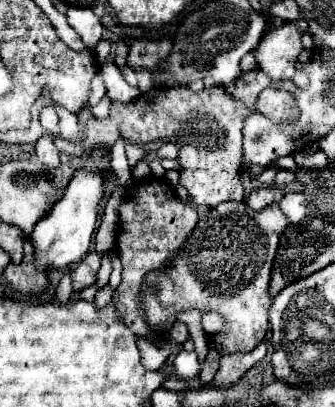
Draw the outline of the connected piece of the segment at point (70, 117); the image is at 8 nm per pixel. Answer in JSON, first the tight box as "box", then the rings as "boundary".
{"box":[54,106,86,144],"boundary":[[[54,106],[56,114],[60,116],[60,136],[64,140],[72,140],[72,142],[78,142],[78,144],[84,144],[86,142],[86,132],[78,126],[78,120],[76,120],[76,114],[68,112],[66,108],[62,106]]]}

